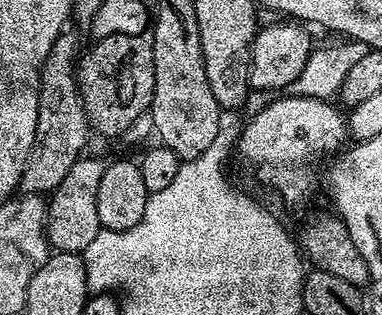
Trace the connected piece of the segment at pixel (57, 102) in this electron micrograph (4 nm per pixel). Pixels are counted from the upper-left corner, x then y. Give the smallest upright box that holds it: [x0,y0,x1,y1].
[19,33,91,195]

